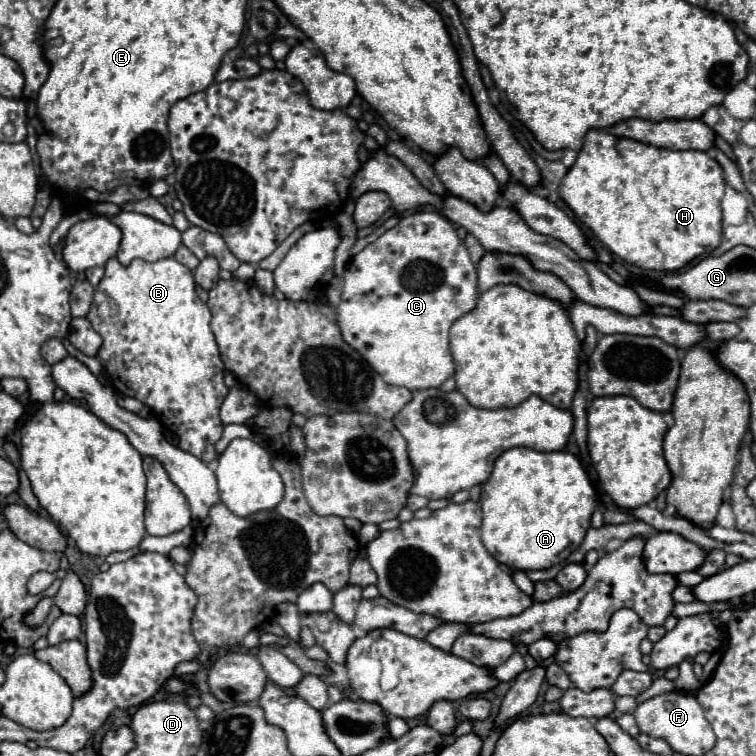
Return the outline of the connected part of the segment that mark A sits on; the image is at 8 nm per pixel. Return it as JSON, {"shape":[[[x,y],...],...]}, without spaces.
{"shape":[[[527,447],[507,449],[495,461],[493,473],[483,485],[481,491],[481,509],[483,509],[483,525],[481,539],[487,551],[509,569],[547,569],[565,561],[577,545],[581,545],[587,529],[591,527],[591,513],[595,509],[595,487],[591,485],[581,461],[571,451],[553,451],[539,453]]]}

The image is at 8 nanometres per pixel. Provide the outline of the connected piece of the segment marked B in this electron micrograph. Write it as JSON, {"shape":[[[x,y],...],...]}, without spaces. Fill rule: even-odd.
{"shape":[[[173,257],[155,263],[133,259],[129,267],[109,259],[87,319],[103,337],[97,359],[111,377],[115,391],[139,399],[159,419],[181,421],[177,445],[203,463],[215,461],[215,443],[223,433],[219,407],[229,389],[223,383],[225,365],[211,331],[211,311],[197,297],[191,271]],[[101,307],[117,309],[113,323],[99,319]]]}

